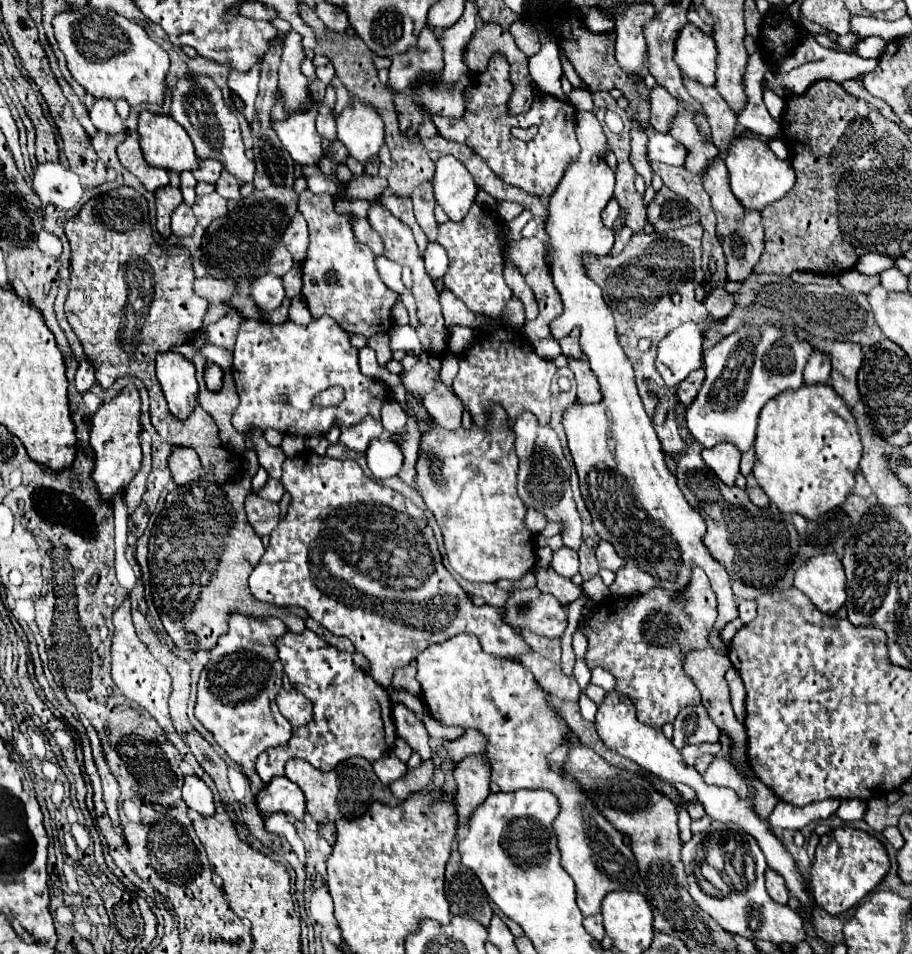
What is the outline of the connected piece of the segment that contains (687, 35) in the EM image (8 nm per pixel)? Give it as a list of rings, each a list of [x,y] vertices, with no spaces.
[[[691,23],[681,29],[675,61],[687,77],[703,85],[715,85],[715,57],[717,47],[711,35],[705,35]]]

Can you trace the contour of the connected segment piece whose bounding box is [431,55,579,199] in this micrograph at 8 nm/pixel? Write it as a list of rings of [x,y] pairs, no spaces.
[[[495,55],[489,61],[487,71],[477,75],[475,81],[477,81],[475,87],[467,91],[469,101],[467,101],[467,113],[463,119],[431,115],[433,123],[439,129],[439,135],[471,147],[479,157],[485,159],[489,169],[497,177],[501,177],[505,183],[515,185],[523,189],[525,193],[549,199],[555,187],[559,185],[567,165],[579,153],[579,143],[575,137],[575,107],[551,95],[539,93],[531,109],[533,125],[539,127],[539,133],[529,143],[525,143],[511,135],[513,127],[527,127],[527,115],[513,117],[507,113],[507,99],[513,93],[507,59],[503,55]]]

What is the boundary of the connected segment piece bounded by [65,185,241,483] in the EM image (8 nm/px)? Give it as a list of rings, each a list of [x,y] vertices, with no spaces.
[[[127,185],[89,199],[81,207],[81,211],[65,223],[65,235],[71,245],[71,283],[65,301],[65,315],[75,335],[81,339],[89,363],[95,367],[97,383],[101,383],[101,387],[107,389],[121,375],[133,375],[141,379],[151,395],[151,411],[157,411],[157,419],[151,421],[163,439],[167,439],[171,445],[193,447],[201,459],[203,471],[213,473],[219,483],[227,483],[229,479],[239,475],[241,459],[239,455],[229,453],[229,449],[221,443],[213,417],[197,405],[193,409],[193,415],[185,419],[185,425],[183,421],[173,419],[155,375],[157,353],[183,343],[191,343],[199,333],[203,315],[207,311],[207,301],[197,297],[193,291],[195,271],[191,265],[189,249],[179,245],[163,247],[153,239],[147,213],[147,199]]]

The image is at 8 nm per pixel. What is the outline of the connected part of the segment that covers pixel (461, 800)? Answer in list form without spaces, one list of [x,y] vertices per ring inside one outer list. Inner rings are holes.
[[[485,753],[465,757],[461,763],[457,763],[453,775],[457,781],[455,807],[459,813],[459,825],[463,825],[475,807],[479,807],[491,793],[489,763],[485,763]]]

